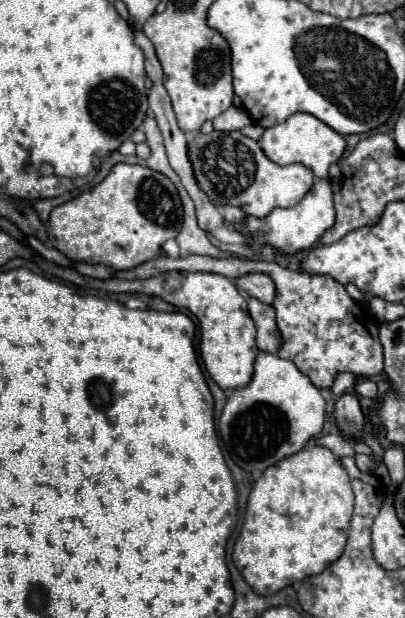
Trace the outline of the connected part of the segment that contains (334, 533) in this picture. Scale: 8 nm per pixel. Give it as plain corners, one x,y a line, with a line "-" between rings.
323,446
303,448
267,468
255,482
233,562
259,596
271,596
295,580
321,574
341,556
351,514
353,490
341,462

